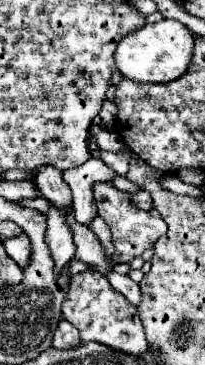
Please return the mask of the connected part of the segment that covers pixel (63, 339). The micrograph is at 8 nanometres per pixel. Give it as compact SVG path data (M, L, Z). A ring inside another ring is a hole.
M61 319L61 321L59 321L59 327L57 327L55 335L53 335L53 347L55 347L55 349L71 349L71 347L75 347L79 341L81 341L81 339L79 339L79 331L77 331L69 321Z

